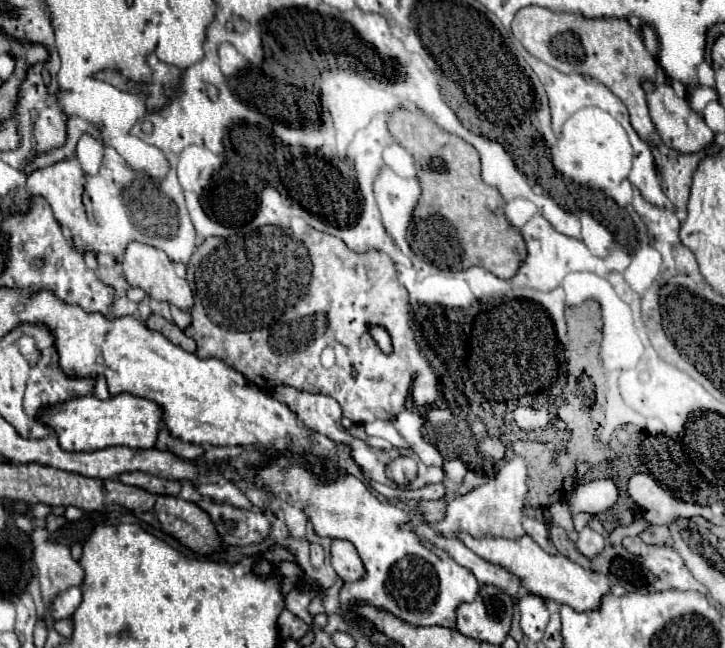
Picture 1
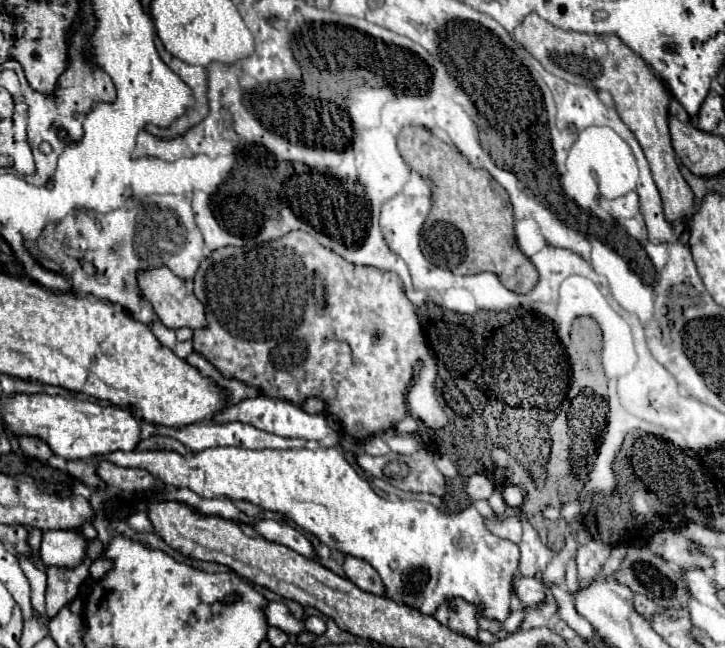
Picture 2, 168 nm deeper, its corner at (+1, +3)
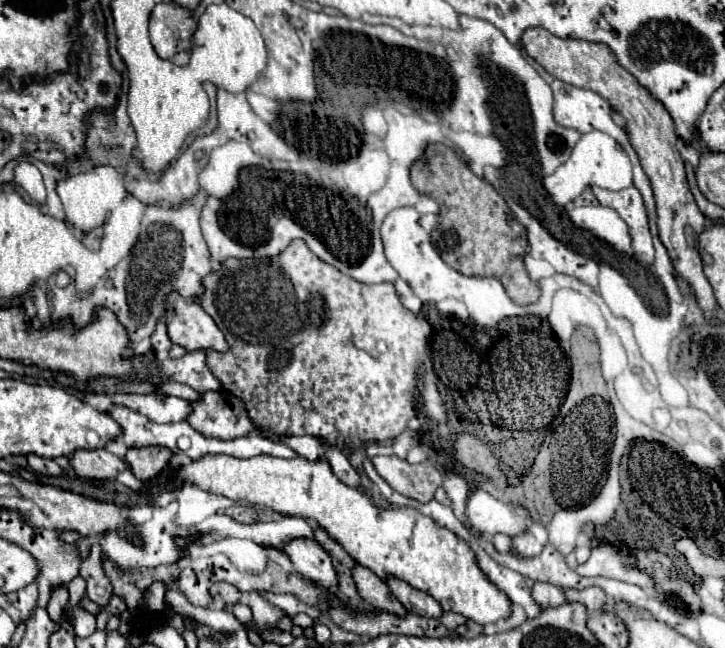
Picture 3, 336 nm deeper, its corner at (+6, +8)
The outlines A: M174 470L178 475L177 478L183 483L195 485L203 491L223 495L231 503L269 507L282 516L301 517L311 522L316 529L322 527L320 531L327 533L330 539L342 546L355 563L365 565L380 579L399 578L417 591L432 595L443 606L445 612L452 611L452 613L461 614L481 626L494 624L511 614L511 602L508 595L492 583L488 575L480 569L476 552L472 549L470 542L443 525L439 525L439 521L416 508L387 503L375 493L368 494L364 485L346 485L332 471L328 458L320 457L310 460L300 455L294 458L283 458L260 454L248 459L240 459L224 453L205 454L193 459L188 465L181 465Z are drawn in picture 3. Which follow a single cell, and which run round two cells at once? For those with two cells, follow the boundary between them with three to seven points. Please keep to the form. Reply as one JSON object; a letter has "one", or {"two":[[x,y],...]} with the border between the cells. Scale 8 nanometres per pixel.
{"A":"one"}

